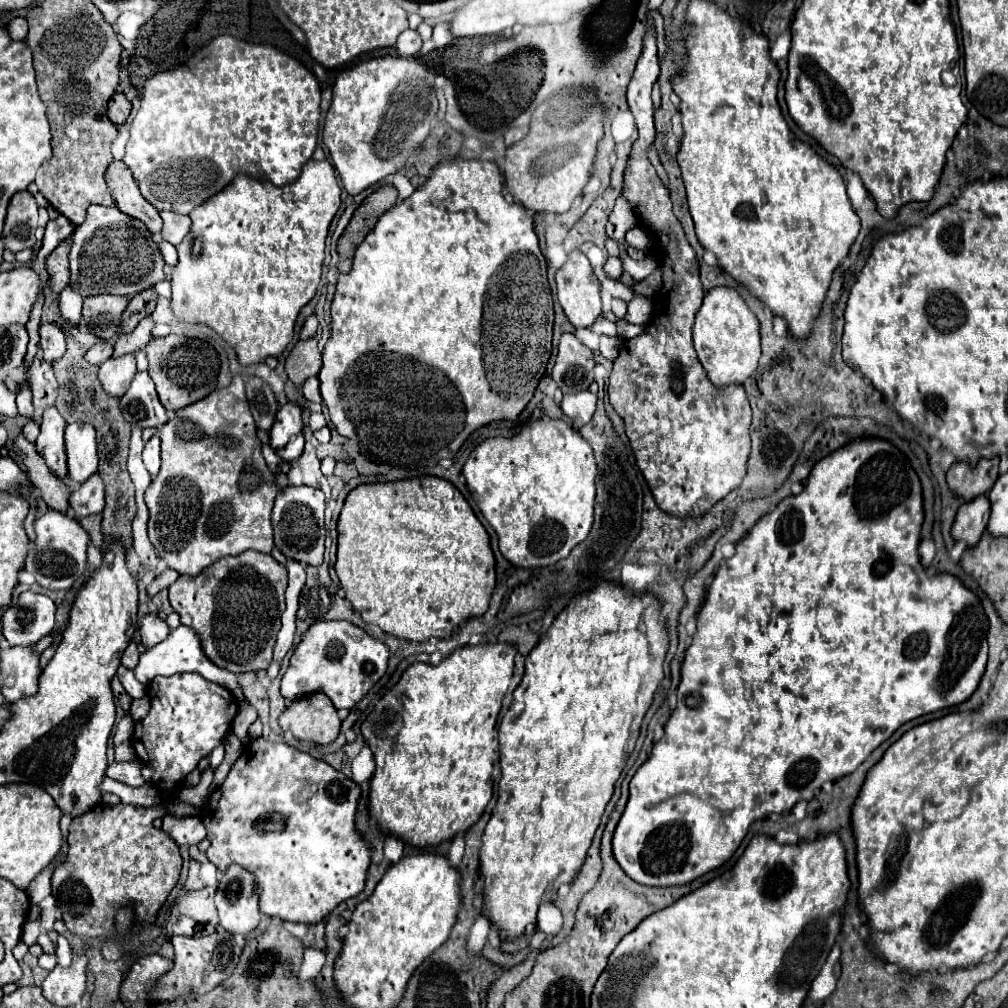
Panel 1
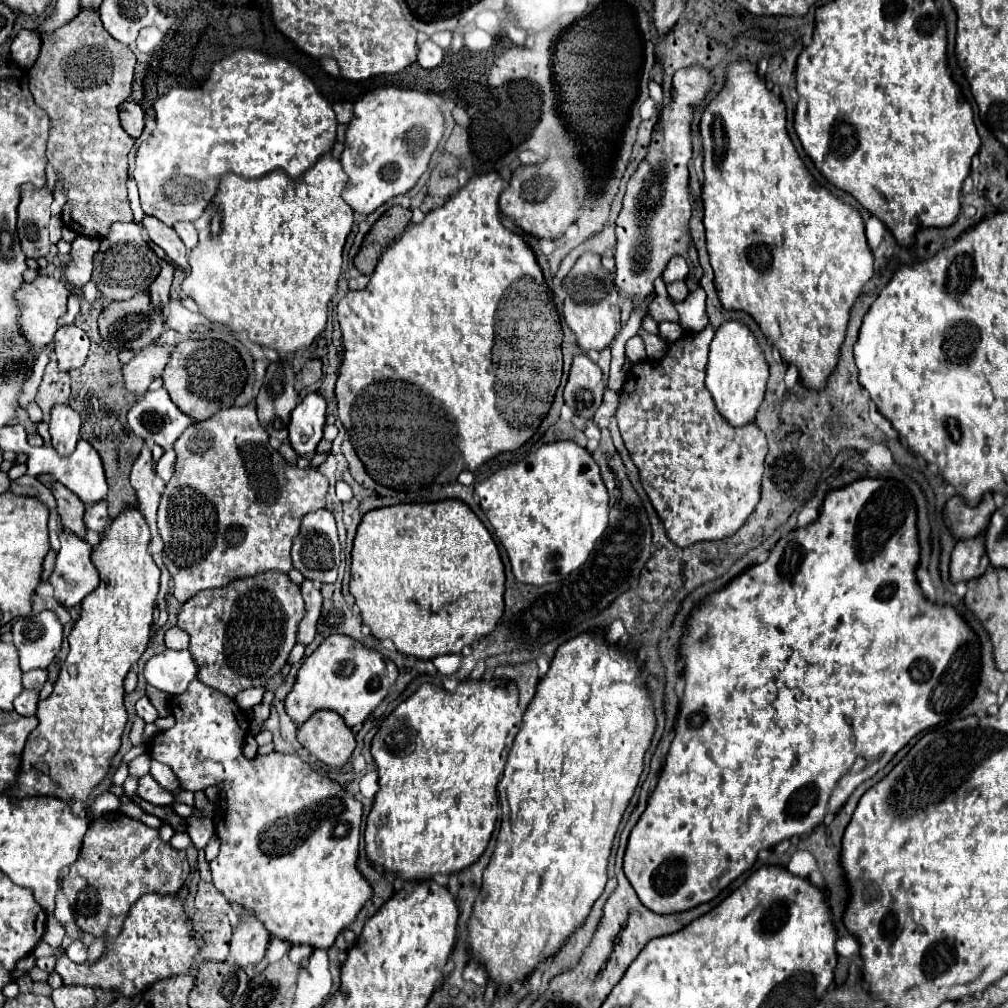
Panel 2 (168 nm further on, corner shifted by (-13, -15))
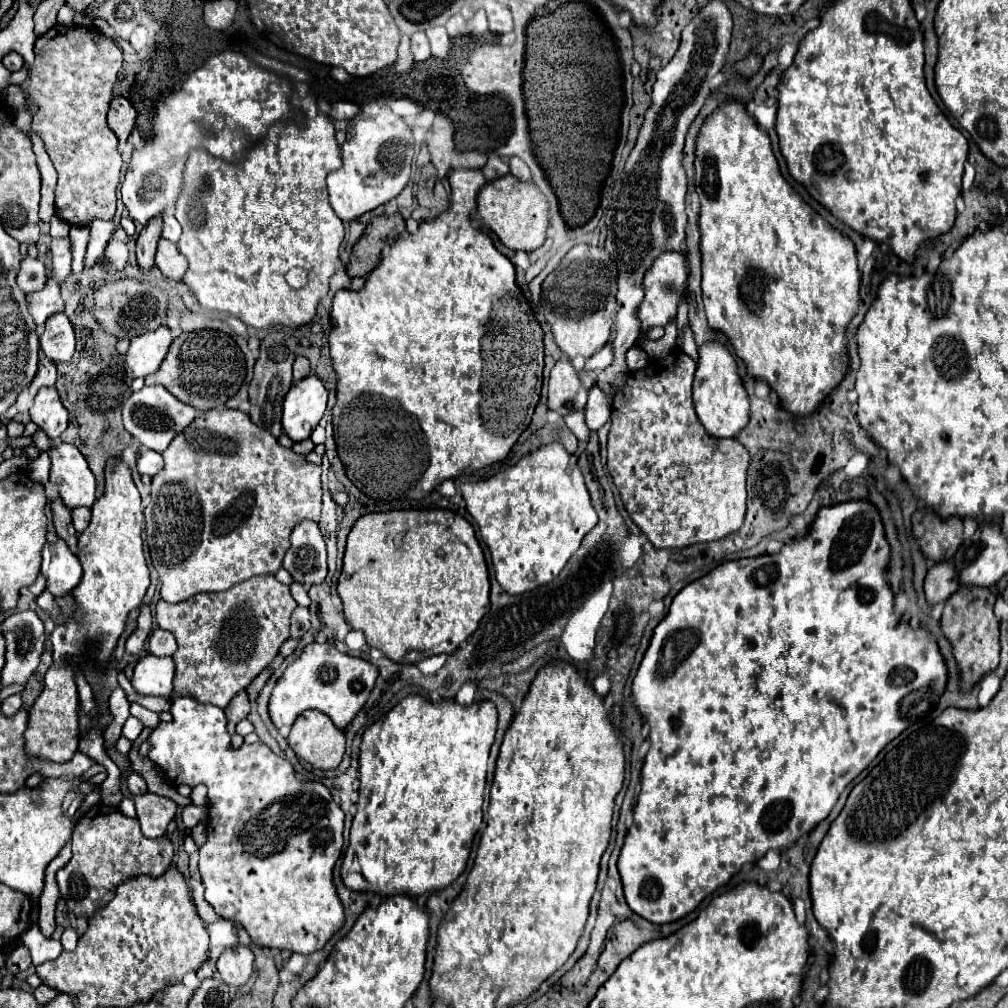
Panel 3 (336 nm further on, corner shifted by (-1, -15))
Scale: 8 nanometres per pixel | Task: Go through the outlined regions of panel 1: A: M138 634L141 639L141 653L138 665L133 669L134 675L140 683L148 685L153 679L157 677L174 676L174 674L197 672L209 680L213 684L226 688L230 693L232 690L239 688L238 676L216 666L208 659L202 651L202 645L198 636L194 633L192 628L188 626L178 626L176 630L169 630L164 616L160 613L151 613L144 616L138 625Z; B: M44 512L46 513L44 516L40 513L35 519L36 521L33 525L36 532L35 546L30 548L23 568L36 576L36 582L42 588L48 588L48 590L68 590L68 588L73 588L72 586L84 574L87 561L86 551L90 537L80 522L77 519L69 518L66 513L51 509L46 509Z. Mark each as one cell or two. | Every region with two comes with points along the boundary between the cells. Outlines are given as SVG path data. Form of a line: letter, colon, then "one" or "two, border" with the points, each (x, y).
A: two, border (170, 631), (160, 641), (149, 647), (141, 648)
B: one

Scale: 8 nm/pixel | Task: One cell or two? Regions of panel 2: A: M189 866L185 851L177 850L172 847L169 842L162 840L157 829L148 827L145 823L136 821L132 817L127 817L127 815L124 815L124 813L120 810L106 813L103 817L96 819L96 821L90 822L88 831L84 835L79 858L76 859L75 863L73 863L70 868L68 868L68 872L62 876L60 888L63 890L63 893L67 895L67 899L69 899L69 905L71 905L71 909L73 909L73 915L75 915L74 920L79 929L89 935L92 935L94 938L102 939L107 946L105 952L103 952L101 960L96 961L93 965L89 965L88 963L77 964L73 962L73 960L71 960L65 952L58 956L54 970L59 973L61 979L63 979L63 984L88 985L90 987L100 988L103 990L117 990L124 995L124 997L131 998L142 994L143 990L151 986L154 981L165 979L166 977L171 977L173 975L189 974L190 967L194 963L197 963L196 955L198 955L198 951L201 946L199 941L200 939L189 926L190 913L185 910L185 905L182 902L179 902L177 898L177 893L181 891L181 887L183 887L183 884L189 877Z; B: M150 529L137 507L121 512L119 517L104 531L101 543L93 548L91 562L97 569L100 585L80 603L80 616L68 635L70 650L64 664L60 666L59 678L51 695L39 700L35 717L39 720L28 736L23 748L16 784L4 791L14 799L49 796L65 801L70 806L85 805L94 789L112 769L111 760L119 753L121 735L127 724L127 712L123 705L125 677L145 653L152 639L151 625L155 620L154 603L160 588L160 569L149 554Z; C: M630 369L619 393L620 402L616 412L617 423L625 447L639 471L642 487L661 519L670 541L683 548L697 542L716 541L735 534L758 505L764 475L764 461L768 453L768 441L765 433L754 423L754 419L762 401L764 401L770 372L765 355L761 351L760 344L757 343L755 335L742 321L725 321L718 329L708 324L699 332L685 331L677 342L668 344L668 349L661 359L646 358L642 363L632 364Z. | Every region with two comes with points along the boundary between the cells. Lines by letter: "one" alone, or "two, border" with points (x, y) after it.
A: two, border (176, 896), (155, 894), (153, 892), (143, 894), (128, 910), (117, 936), (106, 944)
B: one
C: two, border (716, 329), (707, 351), (704, 384), (716, 409), (727, 421), (734, 426), (753, 422)

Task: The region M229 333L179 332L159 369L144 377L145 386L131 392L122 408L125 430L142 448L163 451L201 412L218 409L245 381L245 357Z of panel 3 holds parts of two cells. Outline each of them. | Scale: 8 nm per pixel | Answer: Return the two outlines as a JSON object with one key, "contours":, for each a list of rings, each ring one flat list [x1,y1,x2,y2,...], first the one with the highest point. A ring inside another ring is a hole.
{"contours":[[[215,331,179,332,159,369,144,377,145,386,163,385,177,399,201,412,218,409,233,397,245,381,245,357,229,333]],[[150,385,131,392,122,408,122,422,125,430,132,435,132,438,138,439,142,448,163,454,163,451,173,442,173,438,180,435,200,413,197,408,171,395,163,385]]]}

